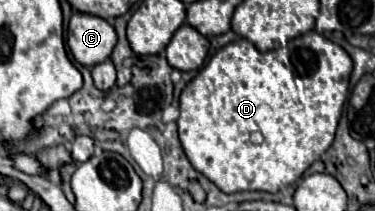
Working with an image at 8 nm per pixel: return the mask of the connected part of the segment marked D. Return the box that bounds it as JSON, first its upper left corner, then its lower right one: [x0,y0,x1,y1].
[177,30,351,194]

